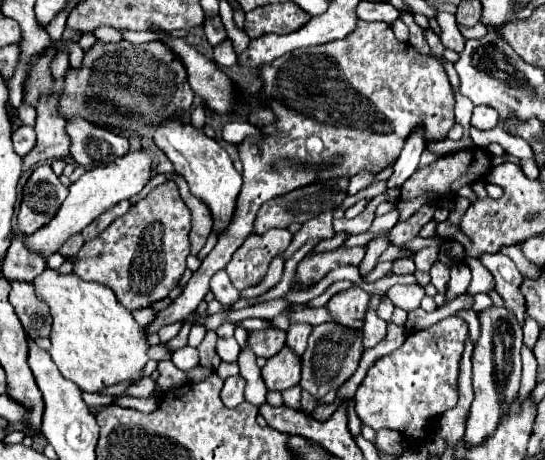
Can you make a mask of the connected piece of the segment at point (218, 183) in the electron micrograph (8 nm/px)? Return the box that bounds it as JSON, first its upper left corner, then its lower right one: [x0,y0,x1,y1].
[153,120,241,230]

